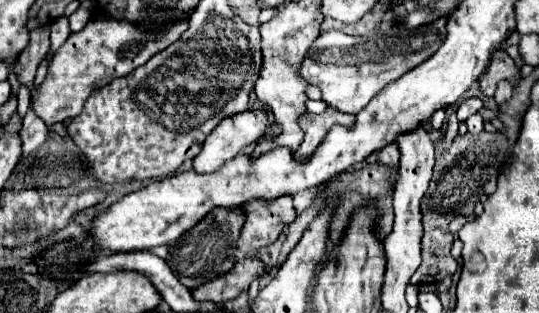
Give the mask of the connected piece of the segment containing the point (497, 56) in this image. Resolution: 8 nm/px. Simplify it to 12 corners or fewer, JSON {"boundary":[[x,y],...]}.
{"boundary":[[504,50],[494,52],[480,76],[484,96],[494,96],[500,80],[516,80],[520,68]]}

